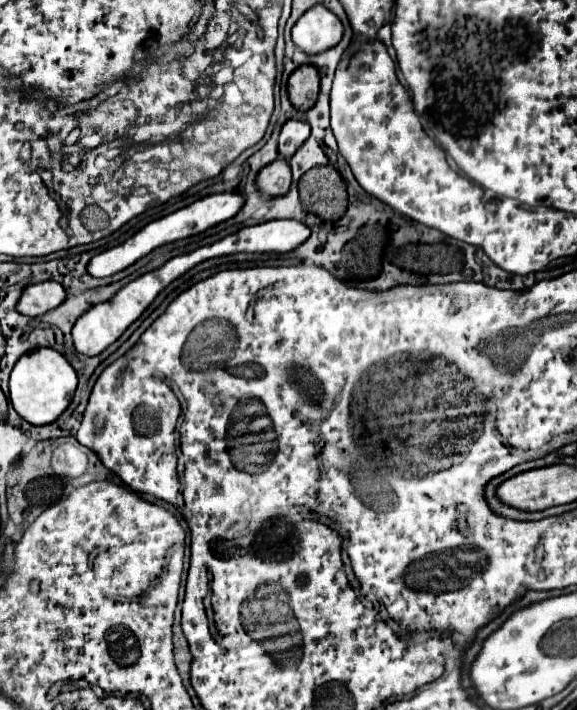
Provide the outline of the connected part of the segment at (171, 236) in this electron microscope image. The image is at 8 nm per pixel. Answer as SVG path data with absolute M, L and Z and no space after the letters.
M213 194L213 196L205 196L197 202L193 202L191 206L187 208L181 208L173 214L167 214L159 220L153 220L149 222L143 230L139 230L135 236L131 236L127 242L115 246L115 248L109 248L97 256L91 258L89 266L87 266L87 272L95 278L107 278L107 276L113 276L121 270L125 270L127 266L131 266L133 262L137 262L139 258L147 256L151 250L163 246L163 244L171 244L175 240L183 240L183 238L189 238L189 236L195 236L195 234L201 234L213 226L217 226L219 222L225 222L229 218L233 218L239 208L243 206L243 196L239 194Z

